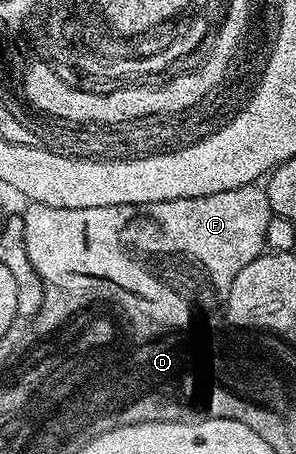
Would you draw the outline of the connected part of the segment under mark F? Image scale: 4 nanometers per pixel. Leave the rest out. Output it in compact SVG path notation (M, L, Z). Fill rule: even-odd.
M259 185L234 187L221 193L166 199L156 203L97 205L77 209L32 202L26 206L21 211L25 221L25 249L29 253L29 261L33 261L33 269L37 269L45 283L50 280L55 280L55 283L133 283L133 291L147 295L147 303L153 301L155 318L168 321L169 329L187 329L195 323L194 317L189 317L189 321L185 319L185 305L175 295L157 285L165 283L157 273L169 273L169 253L193 253L213 269L217 283L233 283L237 273L241 273L249 261L264 254L267 246L265 229L269 229L272 217L267 192Z

